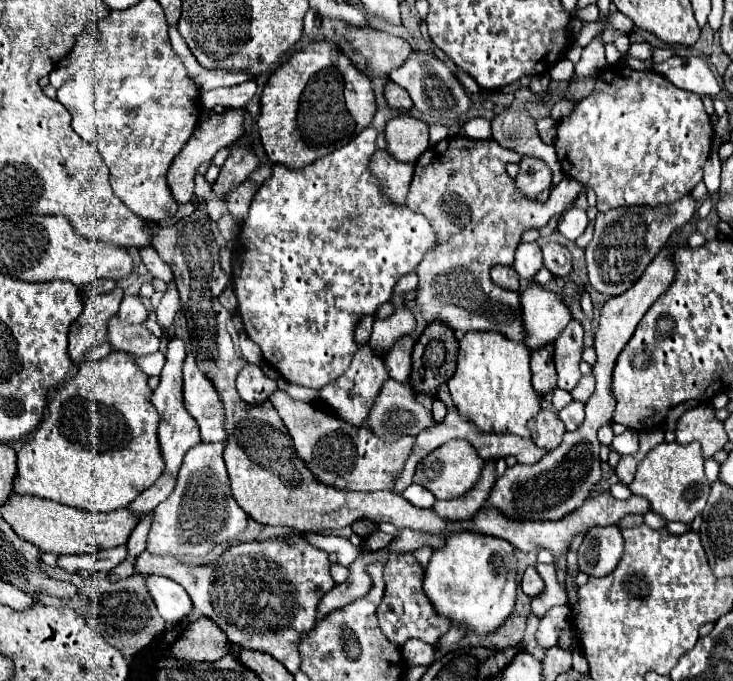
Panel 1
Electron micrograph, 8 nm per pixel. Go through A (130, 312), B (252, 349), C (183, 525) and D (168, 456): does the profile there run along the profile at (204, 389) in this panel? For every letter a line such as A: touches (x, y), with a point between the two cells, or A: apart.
A: apart
B: apart
C: touches (212, 442)
D: touches (183, 401)

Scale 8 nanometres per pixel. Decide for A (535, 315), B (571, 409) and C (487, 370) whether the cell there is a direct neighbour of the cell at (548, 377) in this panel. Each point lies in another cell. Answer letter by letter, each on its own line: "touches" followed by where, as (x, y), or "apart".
A: touches (541, 347)
B: apart
C: touches (530, 378)

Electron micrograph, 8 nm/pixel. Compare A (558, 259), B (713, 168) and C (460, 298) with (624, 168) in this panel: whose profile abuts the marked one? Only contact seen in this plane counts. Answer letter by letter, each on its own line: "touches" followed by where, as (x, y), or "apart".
A: apart
B: touches (705, 163)
C: touches (575, 180)

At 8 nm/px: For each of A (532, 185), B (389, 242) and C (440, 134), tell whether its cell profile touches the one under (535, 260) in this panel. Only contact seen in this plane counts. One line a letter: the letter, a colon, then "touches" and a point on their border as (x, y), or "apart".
A: apart
B: apart
C: apart

